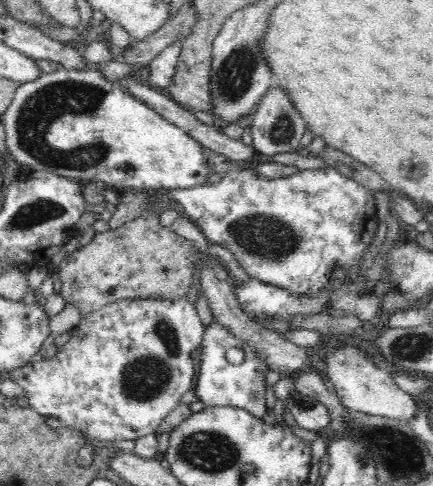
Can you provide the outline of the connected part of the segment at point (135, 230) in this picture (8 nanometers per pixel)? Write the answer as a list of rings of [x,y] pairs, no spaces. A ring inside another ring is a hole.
[[[144,215],[124,223],[120,228],[108,229],[94,236],[90,242],[80,246],[58,265],[58,290],[70,303],[86,316],[104,308],[107,304],[121,300],[168,299],[177,301],[187,296],[188,290],[196,282],[192,241],[175,232],[169,221],[162,216]]]

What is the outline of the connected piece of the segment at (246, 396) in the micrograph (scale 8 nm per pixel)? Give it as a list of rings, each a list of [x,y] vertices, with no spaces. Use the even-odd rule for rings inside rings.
[[[215,321],[204,332],[201,349],[197,354],[196,384],[193,389],[197,401],[203,403],[204,407],[242,408],[262,419],[268,411],[265,398],[267,389],[264,384],[264,373],[268,371],[266,364],[257,358],[257,353],[251,346],[235,338],[226,328]],[[233,347],[238,347],[245,353],[244,362],[238,366],[230,364],[225,358],[227,350]]]

